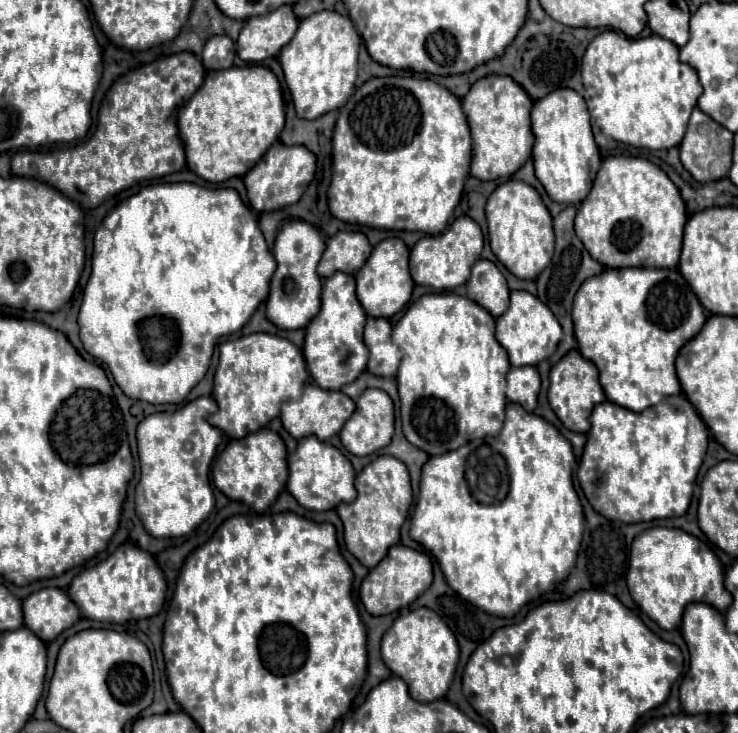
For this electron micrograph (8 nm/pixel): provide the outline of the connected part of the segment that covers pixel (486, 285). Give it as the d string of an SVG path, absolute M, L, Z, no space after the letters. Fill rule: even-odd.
M479 259L471 267L471 277L467 281L467 297L485 307L493 317L499 317L503 315L503 311L507 311L509 287L493 261Z

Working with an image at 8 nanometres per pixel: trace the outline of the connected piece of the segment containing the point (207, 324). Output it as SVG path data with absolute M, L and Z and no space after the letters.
M159 183L159 185L147 185L133 197L120 201L114 209L103 219L95 233L95 249L93 249L93 269L91 277L87 281L87 287L83 291L83 303L79 311L79 329L81 329L81 341L87 353L91 353L95 359L105 363L109 371L113 373L117 385L123 389L125 395L149 403L181 403L193 385L201 381L201 377L207 373L213 347L219 337L231 335L239 331L257 305L267 299L267 287L269 279L277 267L273 253L269 251L263 233L257 227L255 217L247 209L247 205L241 201L239 193L235 189L209 189L201 187L197 183Z

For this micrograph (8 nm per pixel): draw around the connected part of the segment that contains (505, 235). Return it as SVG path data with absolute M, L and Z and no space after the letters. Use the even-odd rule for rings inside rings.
M511 179L501 183L487 199L485 207L489 225L489 243L497 259L519 279L535 279L551 261L555 235L553 219L541 201L541 195L525 181Z

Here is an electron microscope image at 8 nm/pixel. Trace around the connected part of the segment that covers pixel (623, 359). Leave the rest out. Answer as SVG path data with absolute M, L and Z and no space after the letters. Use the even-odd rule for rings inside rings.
M625 267L605 269L593 275L579 287L573 303L575 339L585 359L593 361L601 373L601 385L613 403L631 411L643 411L655 403L661 403L667 395L679 395L681 385L675 373L675 355L703 327L707 315L697 295L677 269L653 269L653 267Z

